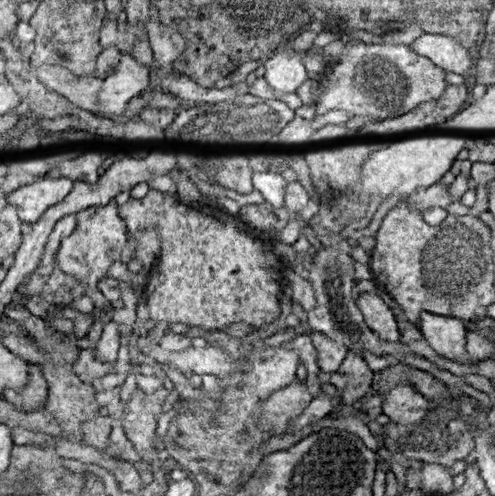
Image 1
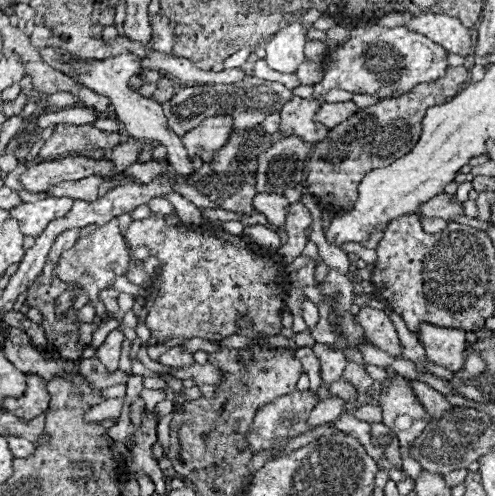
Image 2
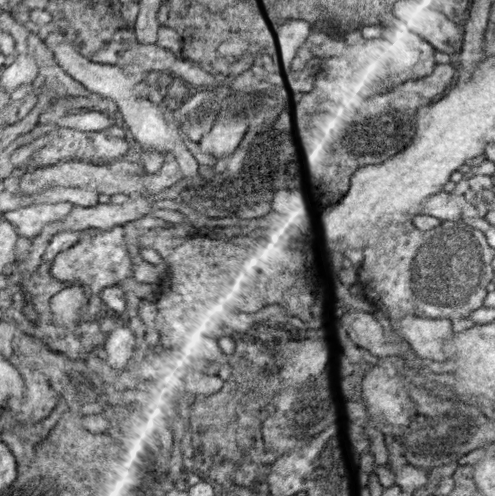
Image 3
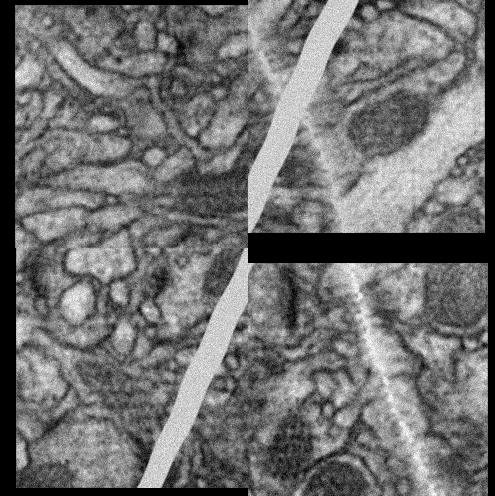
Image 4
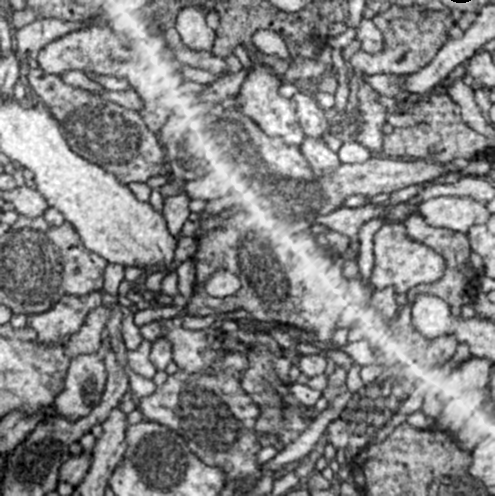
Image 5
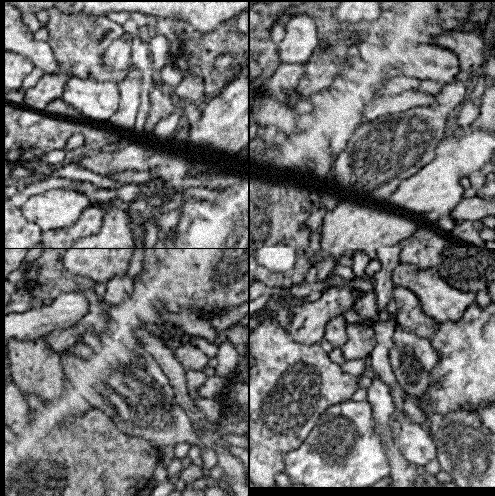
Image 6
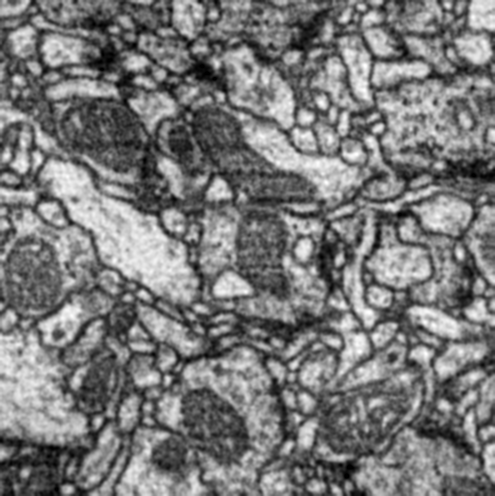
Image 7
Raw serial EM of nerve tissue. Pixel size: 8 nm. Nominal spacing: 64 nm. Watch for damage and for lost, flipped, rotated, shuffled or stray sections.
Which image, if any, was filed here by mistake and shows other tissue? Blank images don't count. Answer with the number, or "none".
none

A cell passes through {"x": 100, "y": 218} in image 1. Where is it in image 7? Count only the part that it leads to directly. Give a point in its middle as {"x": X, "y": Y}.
{"x": 394, "y": 265}

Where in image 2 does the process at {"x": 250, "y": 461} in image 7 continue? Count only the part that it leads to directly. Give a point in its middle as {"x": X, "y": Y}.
{"x": 275, "y": 425}

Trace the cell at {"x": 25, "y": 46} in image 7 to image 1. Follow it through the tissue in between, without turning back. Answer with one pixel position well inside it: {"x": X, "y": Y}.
{"x": 441, "y": 51}

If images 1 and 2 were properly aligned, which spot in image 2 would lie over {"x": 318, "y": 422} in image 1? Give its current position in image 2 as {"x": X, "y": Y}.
{"x": 319, "y": 430}

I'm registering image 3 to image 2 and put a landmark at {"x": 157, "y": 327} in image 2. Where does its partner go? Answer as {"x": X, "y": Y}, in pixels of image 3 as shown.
{"x": 169, "y": 325}

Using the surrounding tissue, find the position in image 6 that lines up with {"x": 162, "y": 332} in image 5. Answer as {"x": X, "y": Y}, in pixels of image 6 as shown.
{"x": 332, "y": 310}

